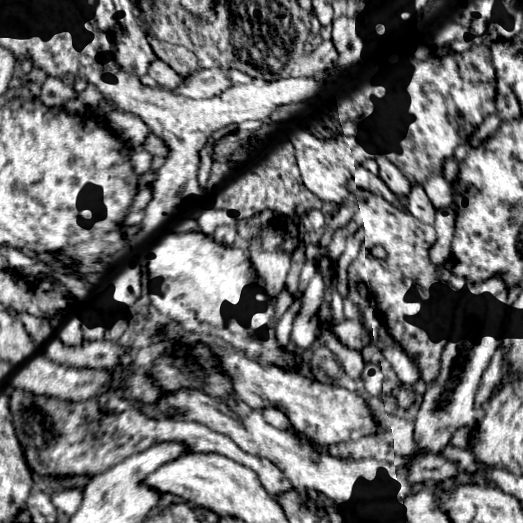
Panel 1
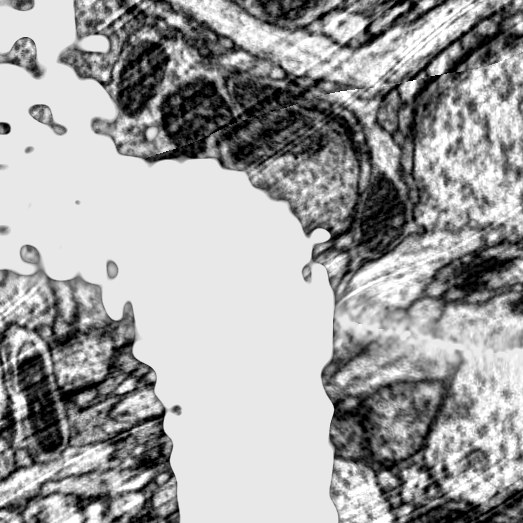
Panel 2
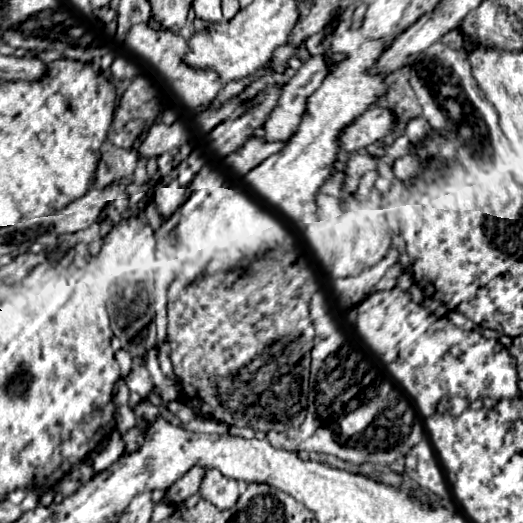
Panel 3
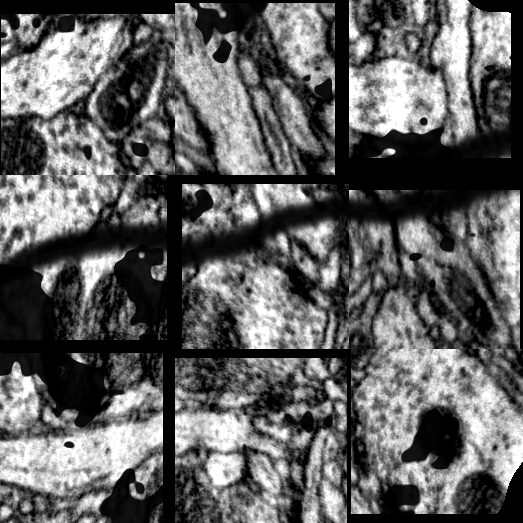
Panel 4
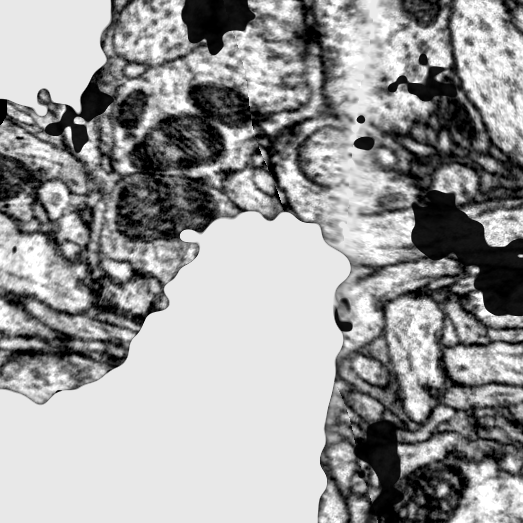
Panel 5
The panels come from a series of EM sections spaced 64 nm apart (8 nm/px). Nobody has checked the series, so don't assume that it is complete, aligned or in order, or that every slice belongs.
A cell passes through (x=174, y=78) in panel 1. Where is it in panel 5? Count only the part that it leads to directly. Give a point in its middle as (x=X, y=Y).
(x=70, y=227)

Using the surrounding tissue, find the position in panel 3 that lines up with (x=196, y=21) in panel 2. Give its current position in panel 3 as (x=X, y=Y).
(x=336, y=475)

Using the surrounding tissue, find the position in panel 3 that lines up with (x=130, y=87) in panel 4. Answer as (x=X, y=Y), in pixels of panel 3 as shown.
(x=456, y=105)

